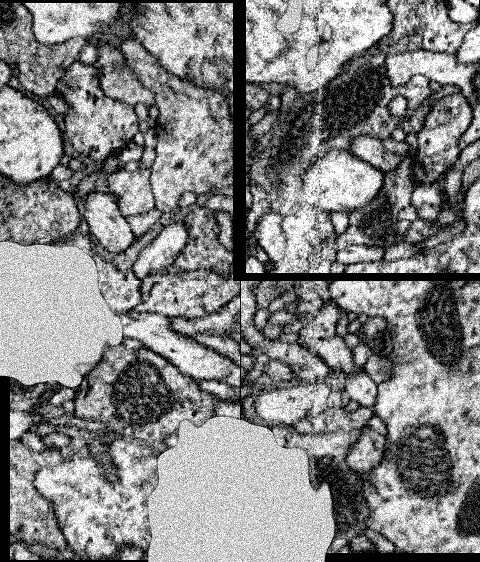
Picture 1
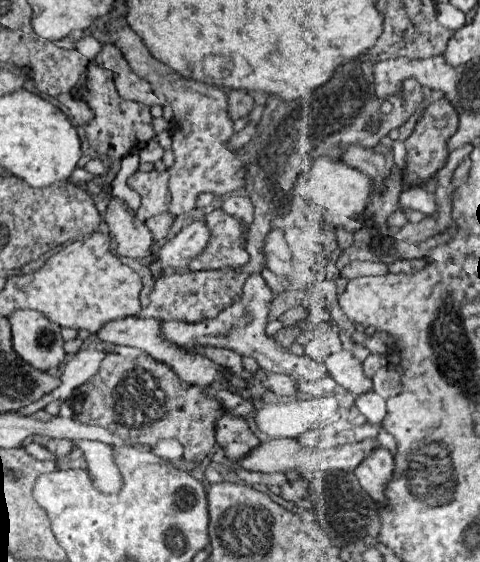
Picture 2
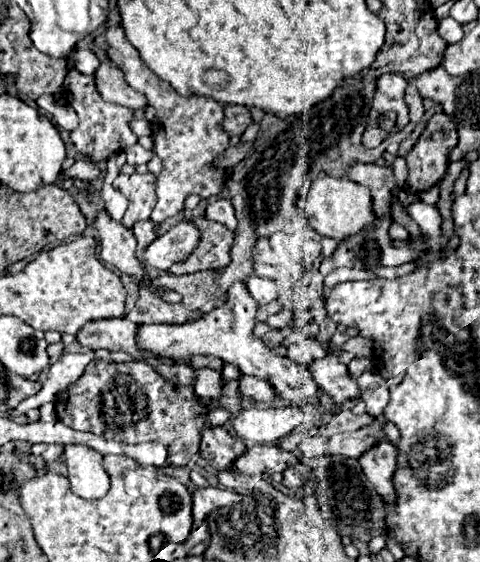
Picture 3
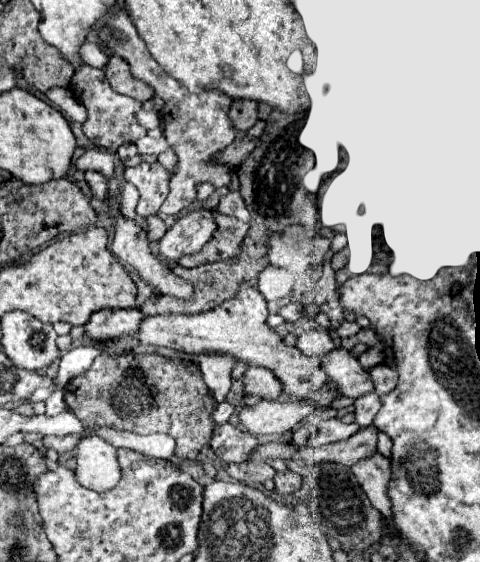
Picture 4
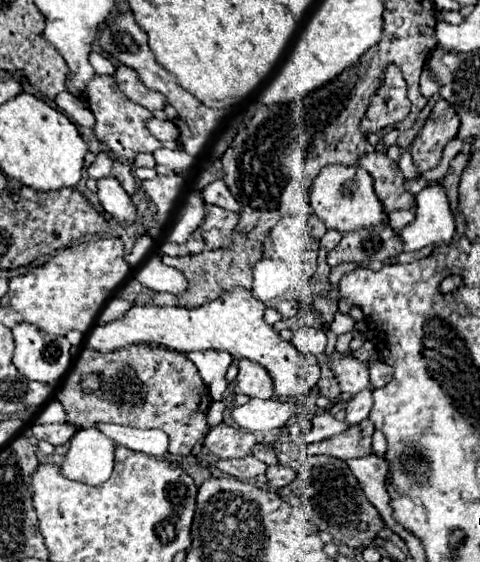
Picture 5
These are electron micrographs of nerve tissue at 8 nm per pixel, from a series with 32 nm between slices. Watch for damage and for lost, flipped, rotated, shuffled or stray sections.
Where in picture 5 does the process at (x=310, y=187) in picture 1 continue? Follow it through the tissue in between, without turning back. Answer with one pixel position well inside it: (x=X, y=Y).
(x=343, y=199)

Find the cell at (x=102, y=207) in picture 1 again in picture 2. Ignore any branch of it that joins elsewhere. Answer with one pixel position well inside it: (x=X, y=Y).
(x=135, y=239)

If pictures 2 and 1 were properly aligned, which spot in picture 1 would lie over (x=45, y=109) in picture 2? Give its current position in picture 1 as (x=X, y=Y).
(x=29, y=108)

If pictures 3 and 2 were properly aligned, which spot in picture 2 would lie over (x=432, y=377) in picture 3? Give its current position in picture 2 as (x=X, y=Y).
(x=431, y=389)

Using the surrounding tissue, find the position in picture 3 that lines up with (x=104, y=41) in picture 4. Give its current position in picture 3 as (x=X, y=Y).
(x=95, y=49)

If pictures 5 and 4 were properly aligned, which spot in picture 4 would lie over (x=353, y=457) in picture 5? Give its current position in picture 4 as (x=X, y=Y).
(x=360, y=462)

